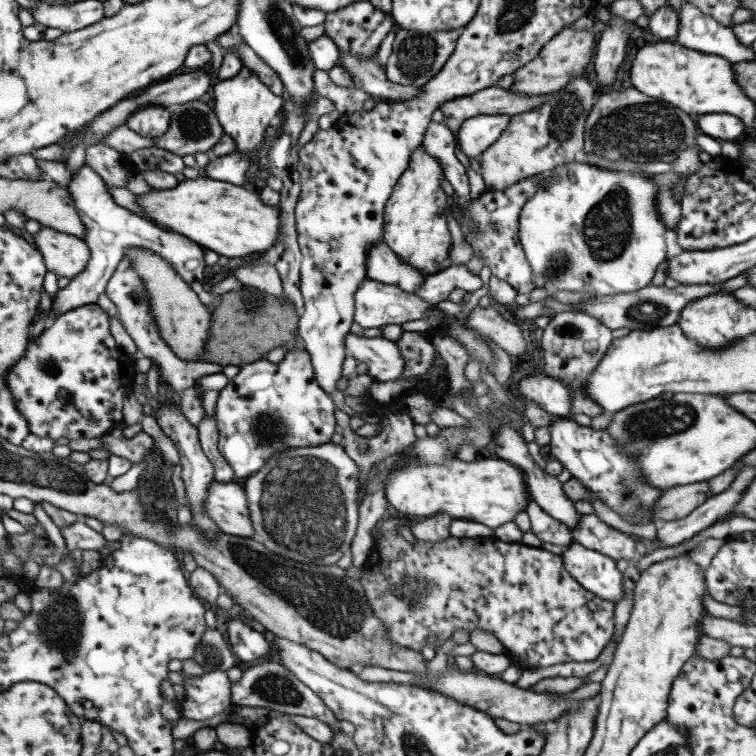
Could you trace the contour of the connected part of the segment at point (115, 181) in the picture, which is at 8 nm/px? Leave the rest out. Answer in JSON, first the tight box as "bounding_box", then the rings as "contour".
{"bounding_box":[85,144,138,187],"contour":[[[106,144],[89,145],[85,155],[86,166],[96,171],[106,185],[126,187],[129,178],[138,172],[126,154]]]}

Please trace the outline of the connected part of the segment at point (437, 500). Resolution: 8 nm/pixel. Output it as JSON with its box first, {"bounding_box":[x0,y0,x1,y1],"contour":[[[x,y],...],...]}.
{"bounding_box":[385,458,530,530],"contour":[[[456,458],[441,464],[407,462],[395,468],[385,484],[385,498],[395,513],[407,516],[432,517],[446,512],[451,518],[477,522],[492,530],[513,522],[516,514],[526,510],[530,496],[525,475],[512,464],[498,459],[464,462]]]}

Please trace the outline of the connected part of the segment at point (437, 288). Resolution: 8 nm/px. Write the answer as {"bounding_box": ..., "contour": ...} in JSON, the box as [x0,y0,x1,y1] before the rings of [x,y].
{"bounding_box":[412,265,483,301],"contour":[[[450,265],[448,268],[429,274],[424,284],[412,293],[431,301],[448,298],[454,288],[462,288],[466,292],[474,292],[483,285],[479,275],[472,274],[465,266]]]}

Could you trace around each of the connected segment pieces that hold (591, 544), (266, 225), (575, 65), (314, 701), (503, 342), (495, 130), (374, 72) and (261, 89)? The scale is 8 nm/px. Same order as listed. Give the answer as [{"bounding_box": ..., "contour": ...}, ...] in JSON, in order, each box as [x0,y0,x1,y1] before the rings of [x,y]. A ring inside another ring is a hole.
[{"bounding_box":[572,514,638,562],"contour":[[[585,514],[572,531],[573,540],[590,550],[600,552],[615,561],[624,558],[629,562],[638,558],[632,536],[605,524],[598,516]]]},{"bounding_box":[136,177,280,258],"contour":[[[196,177],[178,181],[170,189],[156,189],[136,195],[136,204],[163,228],[197,242],[218,255],[231,258],[259,256],[278,241],[280,233],[280,206],[267,205],[260,200],[255,189],[246,184]]]},{"bounding_box":[509,27,597,95],"contour":[[[571,27],[564,28],[540,50],[539,56],[535,60],[528,62],[528,64],[513,72],[513,83],[509,90],[516,93],[524,93],[524,95],[549,95],[552,92],[560,91],[564,89],[564,86],[568,82],[572,82],[574,78],[584,76],[586,74],[586,68],[591,68],[595,56],[592,53],[594,48],[597,48],[594,31],[574,30]]]},{"bounding_box":[230,661,342,734],"contour":[[[266,661],[255,666],[246,665],[243,668],[241,680],[231,684],[230,699],[235,705],[270,708],[270,710],[288,716],[316,717],[330,723],[334,727],[335,734],[342,732],[340,721],[335,718],[333,712],[324,704],[324,701],[312,689],[298,680],[288,668],[273,661]]]},{"bounding_box":[465,306,526,355],"contour":[[[474,306],[465,319],[470,329],[475,328],[480,335],[491,338],[509,355],[520,355],[526,352],[526,339],[522,337],[520,327],[505,320],[492,306]]]},{"bounding_box":[455,114,511,158],"contour":[[[506,114],[474,116],[460,126],[455,145],[459,146],[468,158],[475,158],[508,129],[510,120],[511,116]]]},{"bounding_box":[339,52,422,101],"contour":[[[341,52],[339,65],[345,68],[356,87],[371,94],[376,100],[402,101],[412,99],[422,86],[402,86],[390,82],[377,56],[361,58],[350,52]]]},{"bounding_box":[213,66,284,154],"contour":[[[246,66],[228,80],[215,80],[213,84],[214,115],[222,131],[236,144],[236,154],[256,154],[256,150],[262,146],[266,129],[272,126],[279,111],[283,108],[284,100],[276,96],[256,74],[252,74]]]}]

